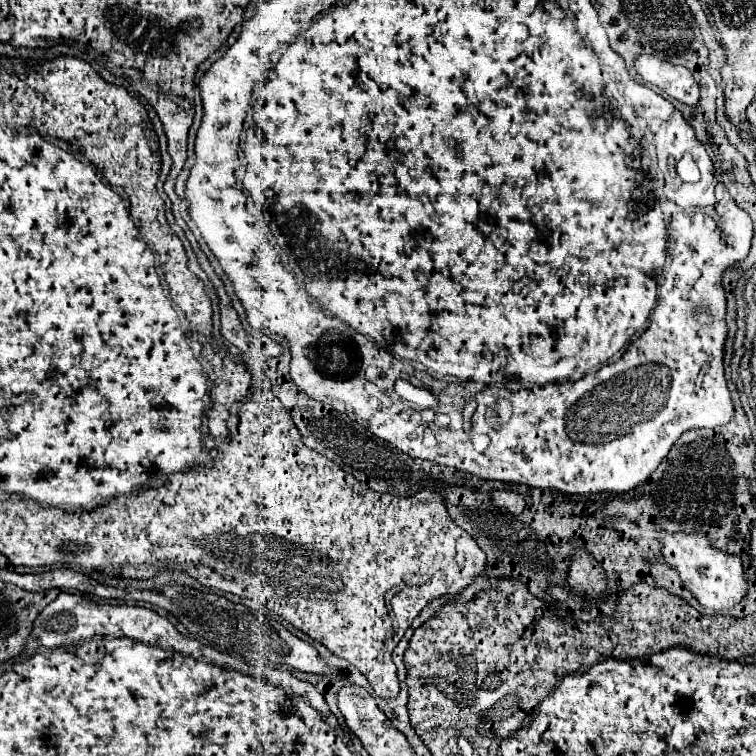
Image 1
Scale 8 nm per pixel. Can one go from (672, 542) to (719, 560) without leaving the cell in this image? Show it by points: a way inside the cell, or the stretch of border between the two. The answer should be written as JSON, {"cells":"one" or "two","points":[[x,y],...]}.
{"cells":"one","points":[[694,562]]}

